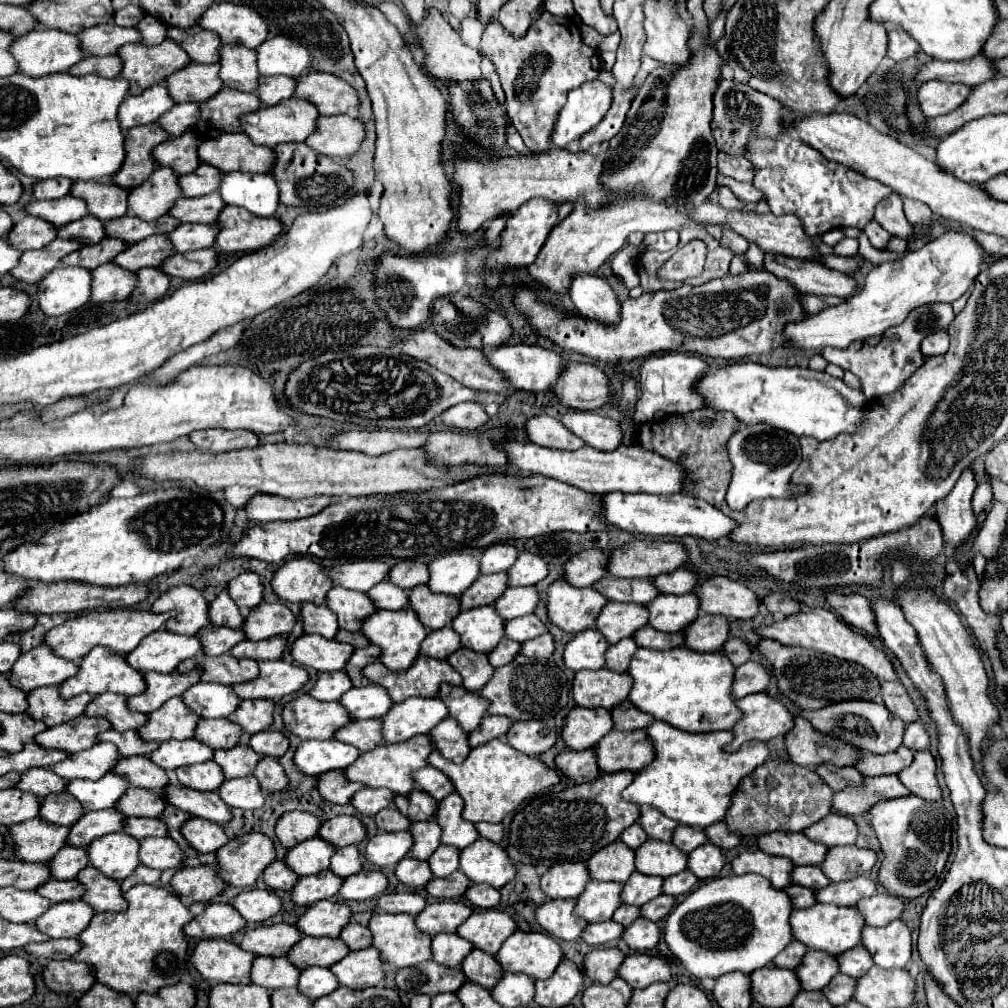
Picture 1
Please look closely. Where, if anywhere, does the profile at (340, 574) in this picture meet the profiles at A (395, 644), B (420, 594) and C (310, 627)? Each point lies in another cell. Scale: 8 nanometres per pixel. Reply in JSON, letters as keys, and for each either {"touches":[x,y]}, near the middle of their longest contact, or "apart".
{"A":"apart","B":"apart","C":"apart"}

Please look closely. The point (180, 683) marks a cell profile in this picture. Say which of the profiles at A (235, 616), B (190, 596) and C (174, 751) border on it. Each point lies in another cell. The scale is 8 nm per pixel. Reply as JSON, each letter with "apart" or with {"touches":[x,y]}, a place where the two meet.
{"A":"apart","B":"apart","C":"apart"}

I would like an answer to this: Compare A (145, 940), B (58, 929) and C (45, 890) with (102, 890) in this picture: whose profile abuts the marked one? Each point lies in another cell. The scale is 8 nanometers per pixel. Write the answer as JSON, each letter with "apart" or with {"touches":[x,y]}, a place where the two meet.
{"A":{"touches":[117,911]},"B":{"touches":[88,905]},"C":{"touches":[81,886]}}

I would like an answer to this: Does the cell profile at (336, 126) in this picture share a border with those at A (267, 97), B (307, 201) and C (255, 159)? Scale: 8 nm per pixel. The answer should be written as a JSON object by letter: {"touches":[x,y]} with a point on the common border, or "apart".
{"A":"apart","B":{"touches":[320,153]},"C":"apart"}

